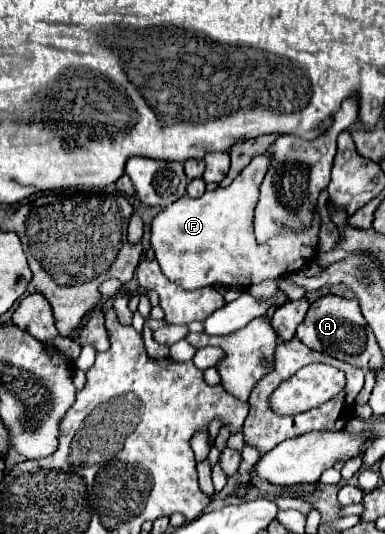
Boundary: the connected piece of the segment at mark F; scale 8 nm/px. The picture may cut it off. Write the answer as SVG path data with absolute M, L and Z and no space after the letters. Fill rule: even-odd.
M266 154L254 156L228 188L204 192L200 198L184 196L164 208L152 220L150 248L156 254L162 274L170 282L186 290L212 286L216 282L250 286L268 278L278 278L282 274L288 276L300 270L310 258L314 258L314 250L318 250L318 214L314 216L310 230L284 230L282 234L270 238L266 244L256 242L252 232L252 216L258 202L258 186L266 174L266 166Z

